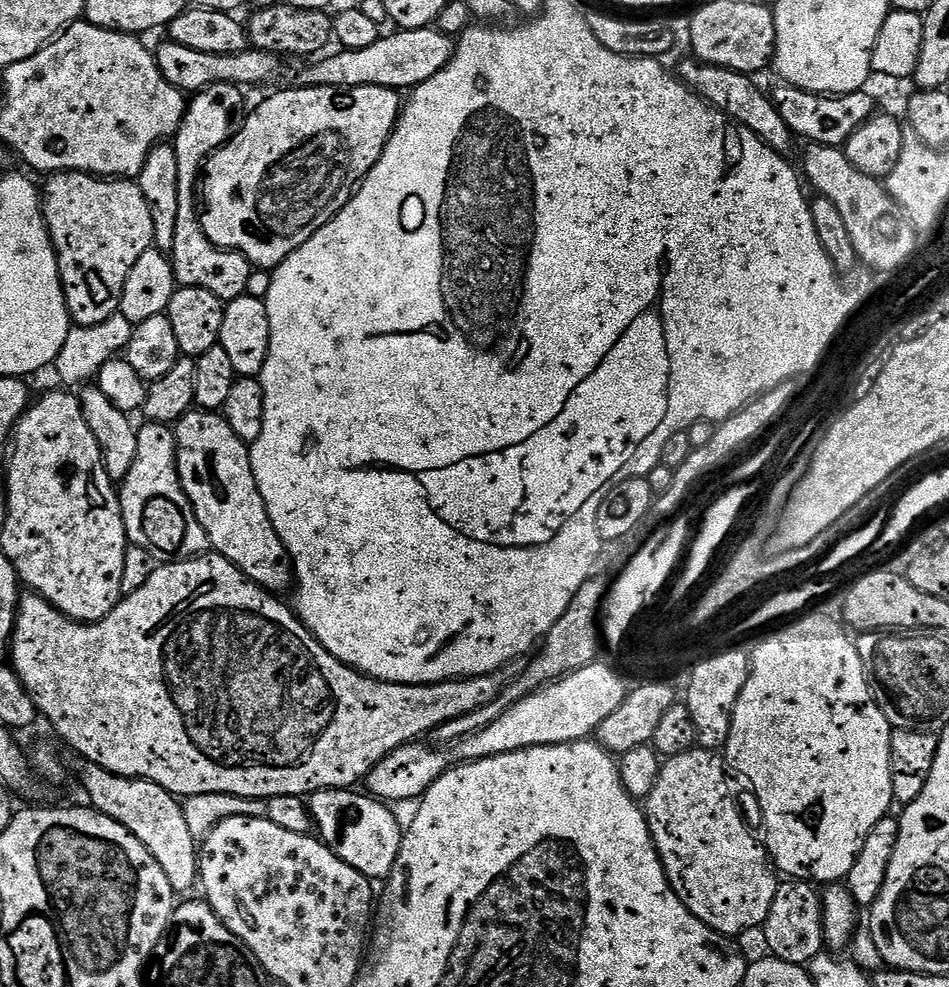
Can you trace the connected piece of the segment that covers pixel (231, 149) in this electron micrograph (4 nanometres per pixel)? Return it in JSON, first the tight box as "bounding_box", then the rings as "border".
{"bounding_box":[198,86,402,270],"border":[[[295,86],[285,92],[276,92],[268,96],[248,117],[244,125],[235,129],[234,135],[224,147],[212,153],[202,165],[202,211],[198,219],[206,238],[219,248],[228,248],[232,252],[241,252],[248,261],[257,269],[271,270],[277,268],[281,262],[302,242],[306,242],[326,222],[330,222],[348,204],[358,185],[368,177],[370,170],[378,162],[378,158],[384,153],[386,142],[392,137],[396,128],[396,122],[400,119],[402,96],[397,89],[383,88],[382,86],[358,86],[357,88],[305,88]]]}

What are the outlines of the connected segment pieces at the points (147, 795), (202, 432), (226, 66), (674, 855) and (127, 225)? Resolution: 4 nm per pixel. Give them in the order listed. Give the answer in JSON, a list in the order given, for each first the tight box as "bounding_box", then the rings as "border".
[{"bounding_box":[79,762,198,893],"border":[[[87,762],[81,763],[79,766],[81,767],[80,780],[84,783],[85,790],[88,791],[87,803],[97,812],[106,814],[106,818],[114,818],[114,822],[126,826],[126,830],[130,830],[130,834],[134,834],[138,838],[138,842],[142,842],[142,846],[146,846],[146,850],[150,850],[150,854],[156,859],[158,866],[162,866],[166,878],[170,878],[173,893],[188,892],[192,887],[197,887],[198,841],[192,837],[186,826],[183,803],[166,790],[162,790],[162,786],[158,786],[149,780],[119,776],[102,766]]]},{"bounding_box":[176,410,293,594],"border":[[[193,410],[177,420],[176,469],[194,514],[208,535],[208,543],[260,588],[273,594],[293,583],[288,549],[270,522],[262,494],[252,473],[252,453],[230,430],[223,415]]]},{"bounding_box":[154,42,277,94],"border":[[[164,42],[154,52],[161,74],[184,94],[195,94],[212,84],[264,84],[276,72],[277,57],[271,52],[245,50],[234,54],[206,54],[202,50],[190,50],[188,46]]]},{"bounding_box":[646,750,778,938],"border":[[[693,750],[667,757],[661,763],[658,782],[654,782],[654,790],[648,795],[646,815],[666,878],[686,910],[723,936],[737,938],[763,925],[766,914],[770,914],[770,902],[774,902],[778,876],[769,867],[770,857],[763,843],[740,817],[740,808],[732,801],[732,792],[728,789],[727,775],[725,761],[712,750]]]},{"bounding_box":[42,172,153,328],"border":[[[58,172],[49,175],[47,180],[48,185],[42,188],[42,211],[56,251],[71,323],[81,328],[98,326],[98,322],[106,322],[106,318],[119,313],[122,290],[130,270],[134,270],[134,262],[153,247],[148,203],[139,183],[128,178],[93,178],[85,172]]]}]

